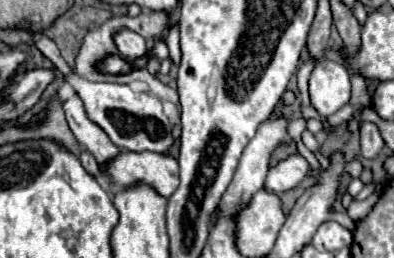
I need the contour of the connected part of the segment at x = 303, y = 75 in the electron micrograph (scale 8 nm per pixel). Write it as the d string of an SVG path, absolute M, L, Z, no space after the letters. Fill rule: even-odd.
M308 60L301 66L297 74L297 88L299 90L299 99L300 103L305 106L311 105L308 92L308 82L313 68L314 64L310 64L310 60Z

